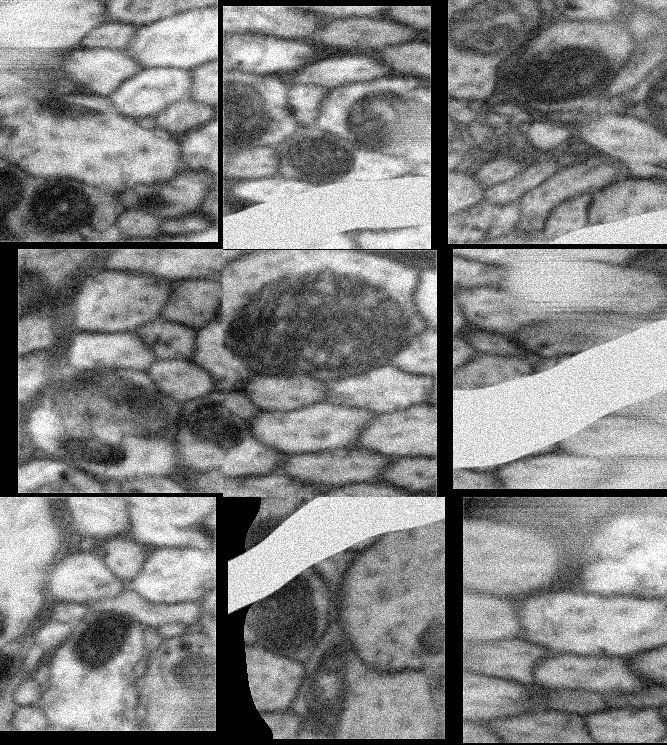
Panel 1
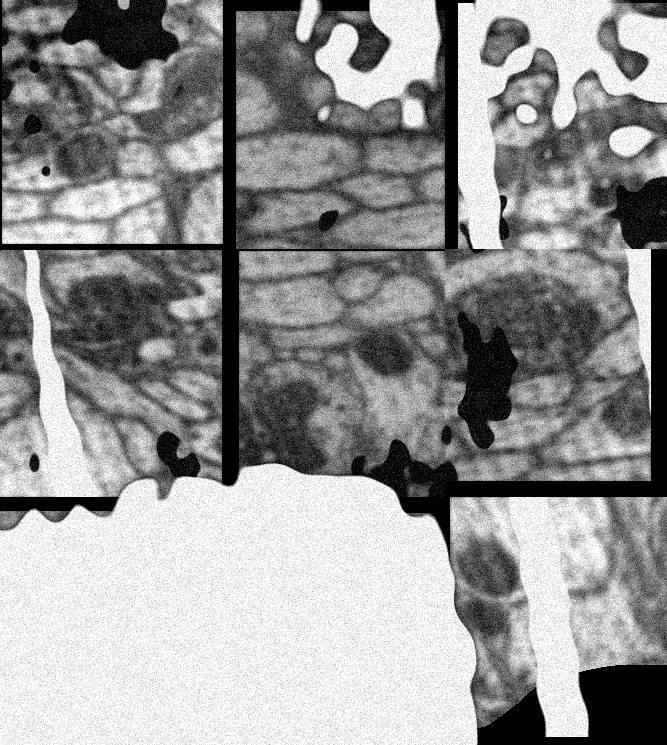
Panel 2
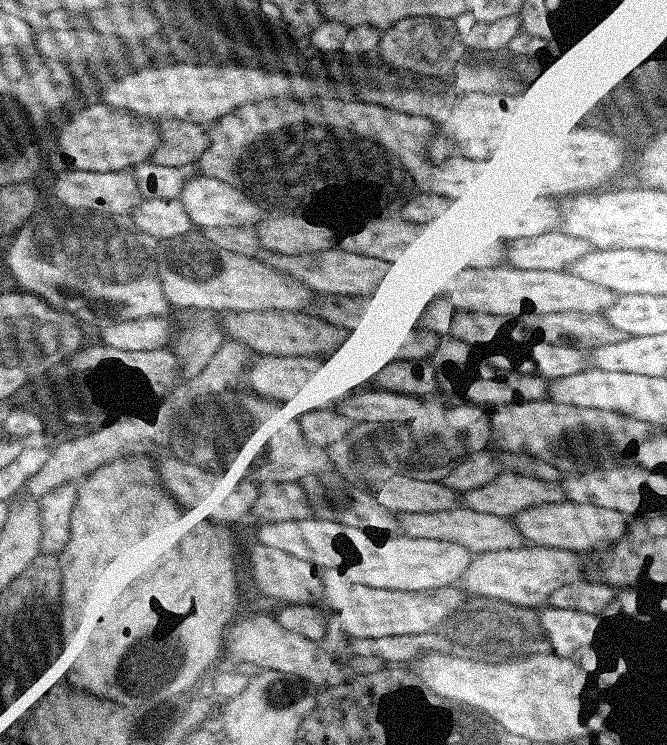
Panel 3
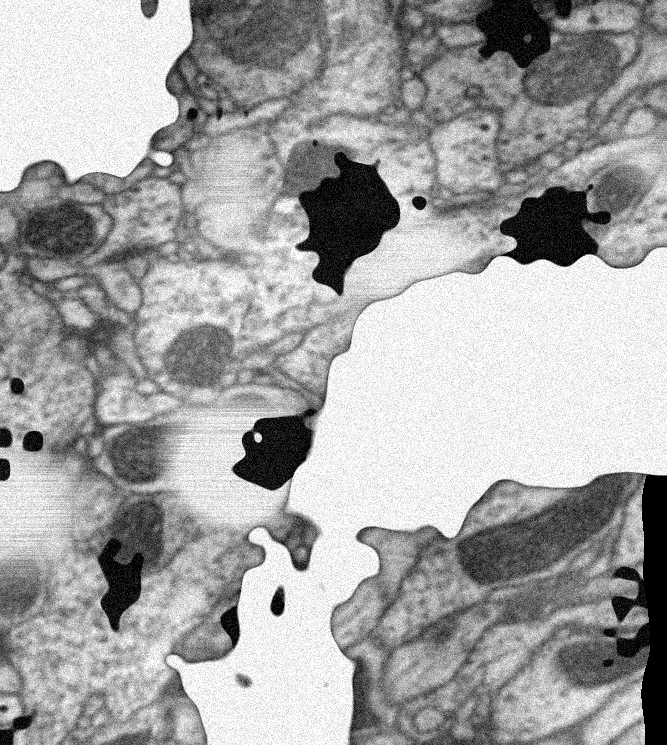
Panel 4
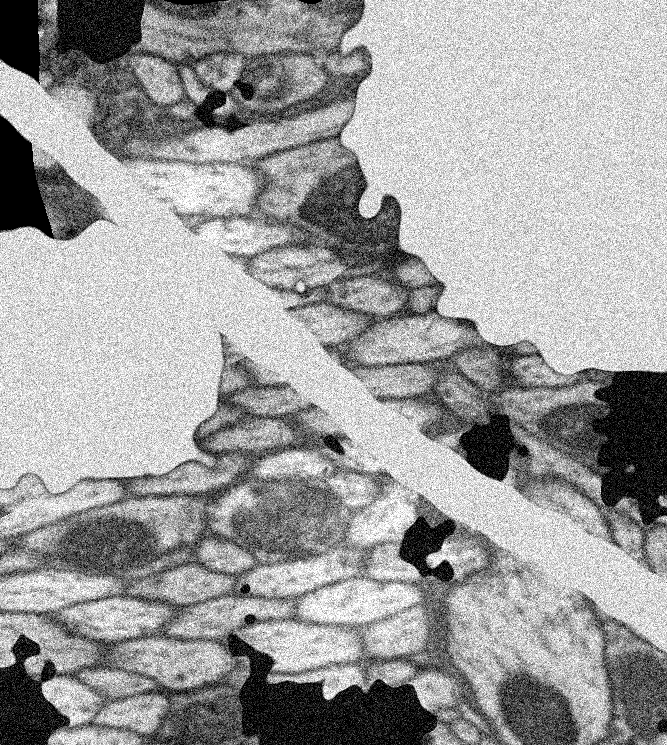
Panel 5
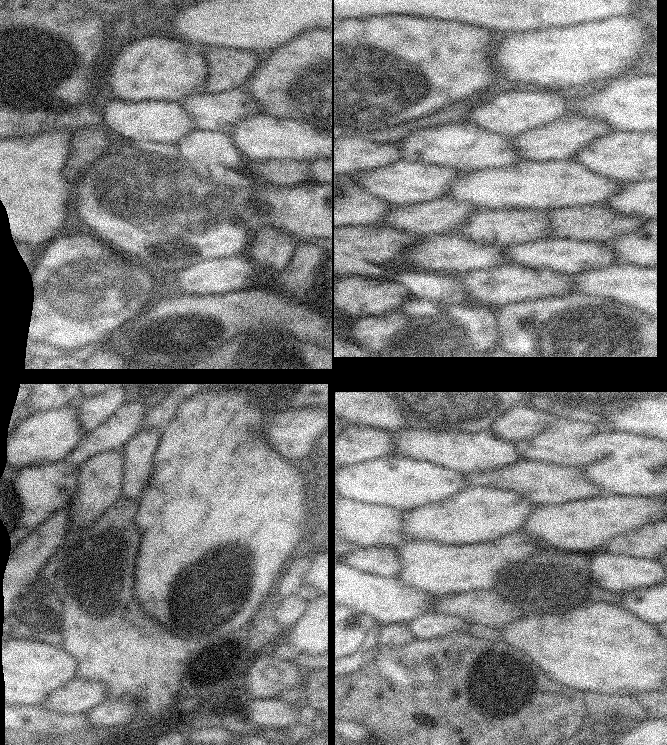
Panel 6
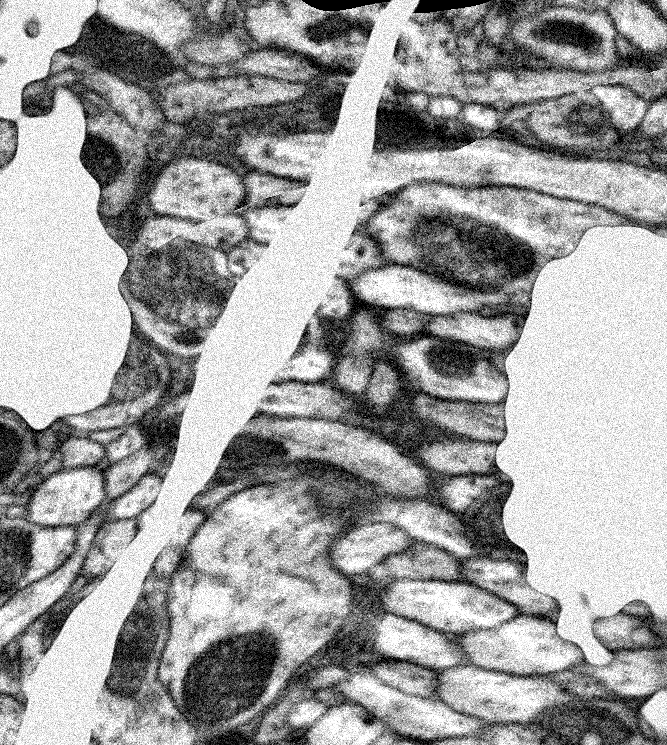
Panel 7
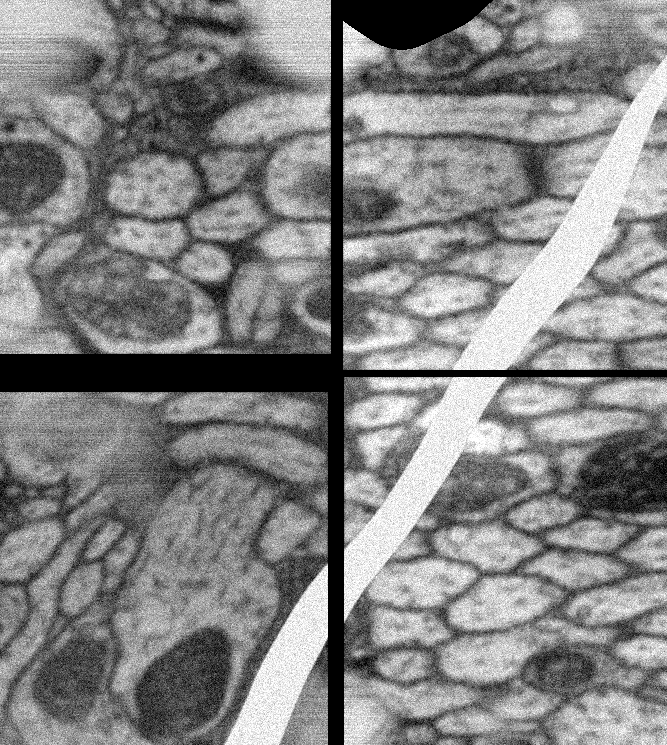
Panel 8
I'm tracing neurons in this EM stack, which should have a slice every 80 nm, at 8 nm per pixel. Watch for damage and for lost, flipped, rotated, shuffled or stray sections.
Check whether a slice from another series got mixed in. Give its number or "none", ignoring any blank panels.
4

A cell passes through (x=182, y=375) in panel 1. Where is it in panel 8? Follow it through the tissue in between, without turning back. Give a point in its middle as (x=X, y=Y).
(x=207, y=264)

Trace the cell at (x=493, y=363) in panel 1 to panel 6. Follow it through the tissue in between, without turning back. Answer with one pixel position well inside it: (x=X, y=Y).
(x=560, y=445)

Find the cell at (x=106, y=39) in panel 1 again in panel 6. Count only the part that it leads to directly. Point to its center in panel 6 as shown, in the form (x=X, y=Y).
(x=650, y=543)

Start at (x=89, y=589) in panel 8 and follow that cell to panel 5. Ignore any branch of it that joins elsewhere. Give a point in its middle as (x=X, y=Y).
(x=664, y=549)

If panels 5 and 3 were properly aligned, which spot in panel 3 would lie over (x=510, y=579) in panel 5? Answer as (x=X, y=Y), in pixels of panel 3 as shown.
(x=167, y=511)

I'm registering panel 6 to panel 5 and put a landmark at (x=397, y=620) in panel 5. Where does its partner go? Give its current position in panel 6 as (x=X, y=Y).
(x=351, y=505)

